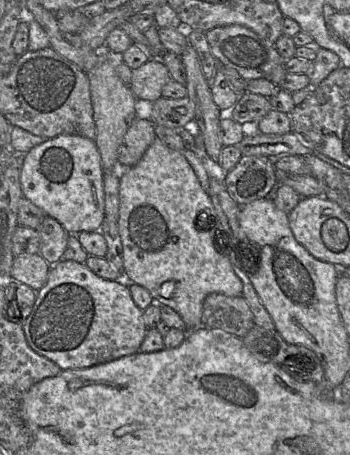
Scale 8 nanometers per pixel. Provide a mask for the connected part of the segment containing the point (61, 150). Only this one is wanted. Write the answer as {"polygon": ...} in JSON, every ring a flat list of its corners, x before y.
{"polygon":[[62,134,45,140,23,156,20,184,23,197,57,220,67,233,99,231,105,220,104,170,94,140]]}

